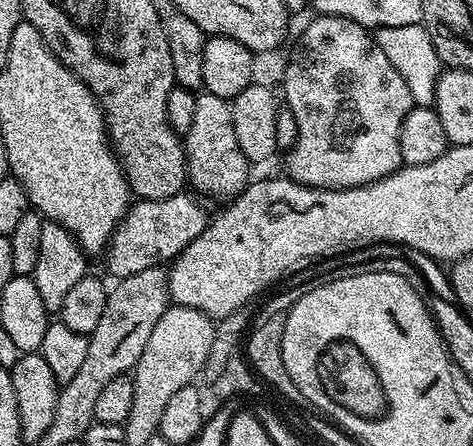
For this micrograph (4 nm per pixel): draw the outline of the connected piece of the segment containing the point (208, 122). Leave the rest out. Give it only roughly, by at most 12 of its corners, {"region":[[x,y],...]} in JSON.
{"region":[[198,94],[184,136],[199,195],[230,200],[251,181],[227,99]]}

